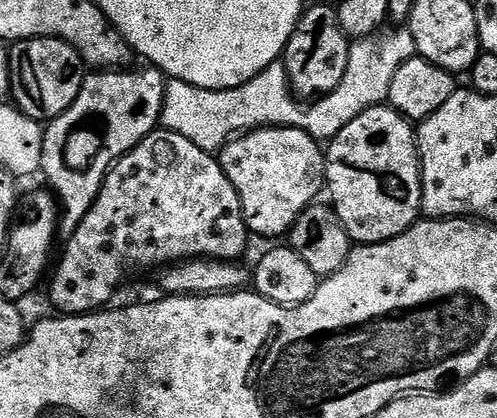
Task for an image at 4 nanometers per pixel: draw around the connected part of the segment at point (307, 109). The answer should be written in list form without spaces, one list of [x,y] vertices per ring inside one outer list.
[[[407,27],[397,29],[400,30],[389,37],[377,35],[371,39],[357,40],[351,46],[348,70],[342,83],[338,83],[330,95],[311,103],[298,100],[288,82],[288,72],[280,63],[266,67],[266,71],[250,79],[250,83],[233,89],[203,89],[190,83],[169,80],[164,87],[164,110],[160,125],[190,139],[190,143],[213,155],[219,154],[237,135],[265,127],[301,129],[317,141],[327,143],[338,135],[338,131],[342,131],[342,127],[346,127],[346,123],[358,119],[358,115],[373,105],[385,104],[394,71],[398,71],[402,62],[417,56],[412,32]]]

